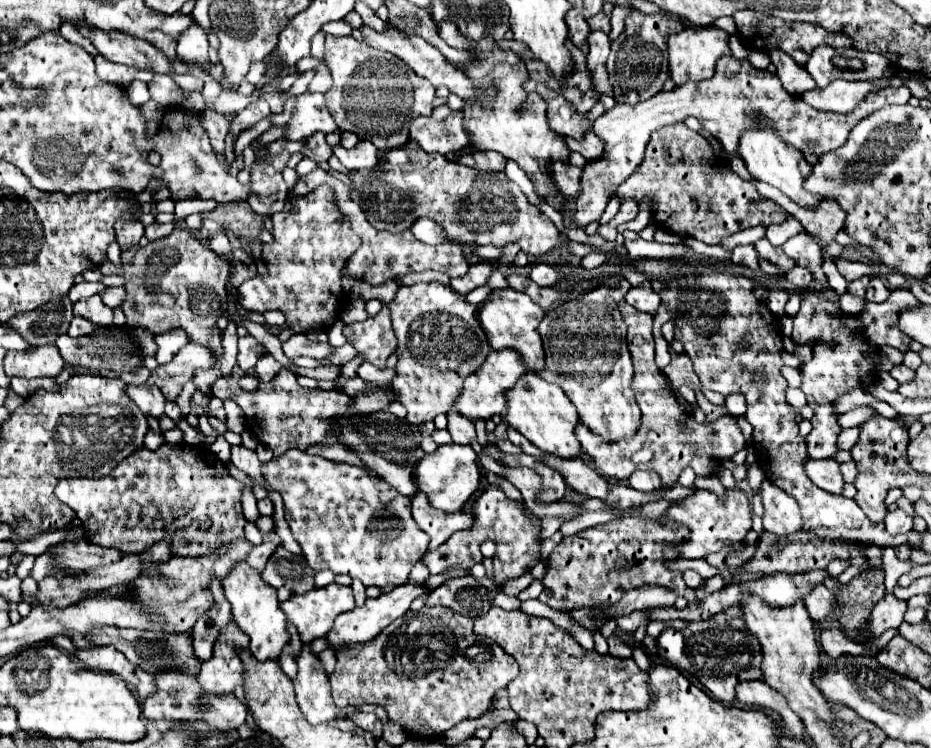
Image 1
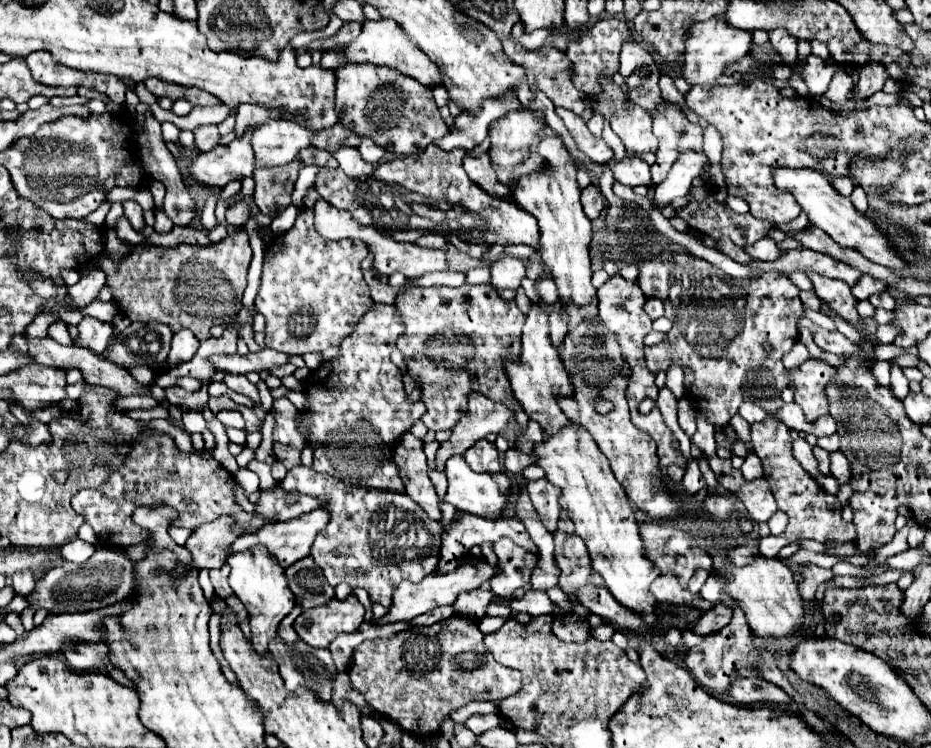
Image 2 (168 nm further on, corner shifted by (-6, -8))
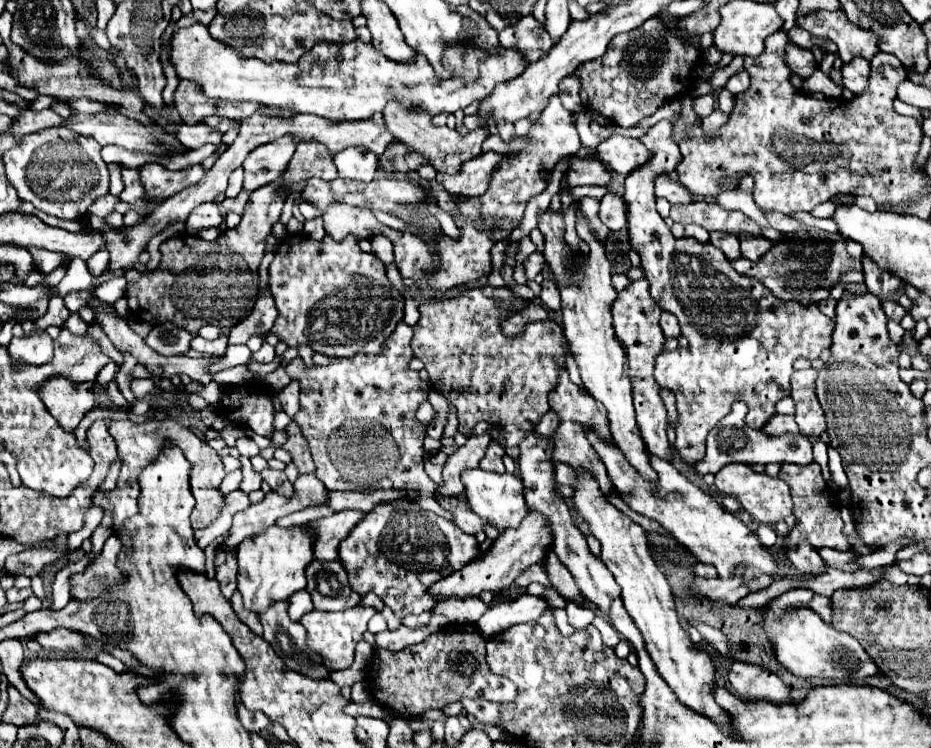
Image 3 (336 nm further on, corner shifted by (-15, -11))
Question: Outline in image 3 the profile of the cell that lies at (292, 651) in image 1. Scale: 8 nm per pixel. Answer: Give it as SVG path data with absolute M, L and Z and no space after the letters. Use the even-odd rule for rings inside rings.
M307 591L295 593L295 597L289 599L289 617L293 621L299 621L309 611L313 611L313 601L311 601L311 595Z

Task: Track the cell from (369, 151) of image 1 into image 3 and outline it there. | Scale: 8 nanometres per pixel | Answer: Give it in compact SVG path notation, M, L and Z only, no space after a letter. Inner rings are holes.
M349 147L333 155L333 161L339 169L339 177L373 181L377 175L377 155L361 147Z

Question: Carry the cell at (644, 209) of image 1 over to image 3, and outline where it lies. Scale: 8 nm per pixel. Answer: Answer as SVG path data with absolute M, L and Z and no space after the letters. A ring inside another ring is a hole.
M713 111L709 117L701 119L701 129L703 129L703 133L707 135L707 141L713 141L713 139L717 137L721 125L725 125L727 119L729 119L729 117L727 117L725 113L721 113L721 111Z

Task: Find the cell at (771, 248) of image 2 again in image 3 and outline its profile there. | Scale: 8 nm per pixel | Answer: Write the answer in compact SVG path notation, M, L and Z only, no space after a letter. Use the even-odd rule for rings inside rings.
M739 237L739 241L741 241L741 253L751 261L759 261L775 245L773 241L763 237Z

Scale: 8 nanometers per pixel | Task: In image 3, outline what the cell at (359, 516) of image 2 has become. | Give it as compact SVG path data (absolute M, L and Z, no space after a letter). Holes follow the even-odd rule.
M409 499L375 505L375 509L369 511L339 545L339 561L349 575L351 589L359 595L367 591L377 593L397 617L431 611L435 603L431 603L431 597L427 597L427 585L451 575L455 569L461 569L467 561L471 561L471 557L475 557L475 553L479 553L479 543L473 535L463 533L451 521L445 521L431 511L419 509L419 505Z

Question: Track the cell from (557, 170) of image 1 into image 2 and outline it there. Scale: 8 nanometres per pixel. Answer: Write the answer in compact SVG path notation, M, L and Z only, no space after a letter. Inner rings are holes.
M590 184L588 188L582 190L582 206L584 206L584 212L590 220L596 220L604 208L606 208L606 198L600 194L598 186Z

